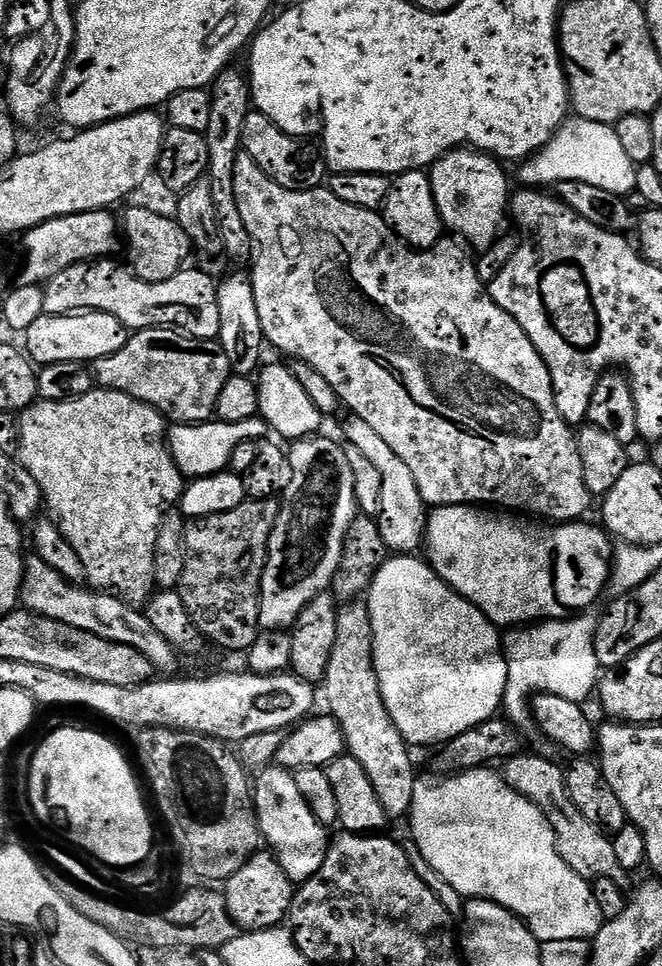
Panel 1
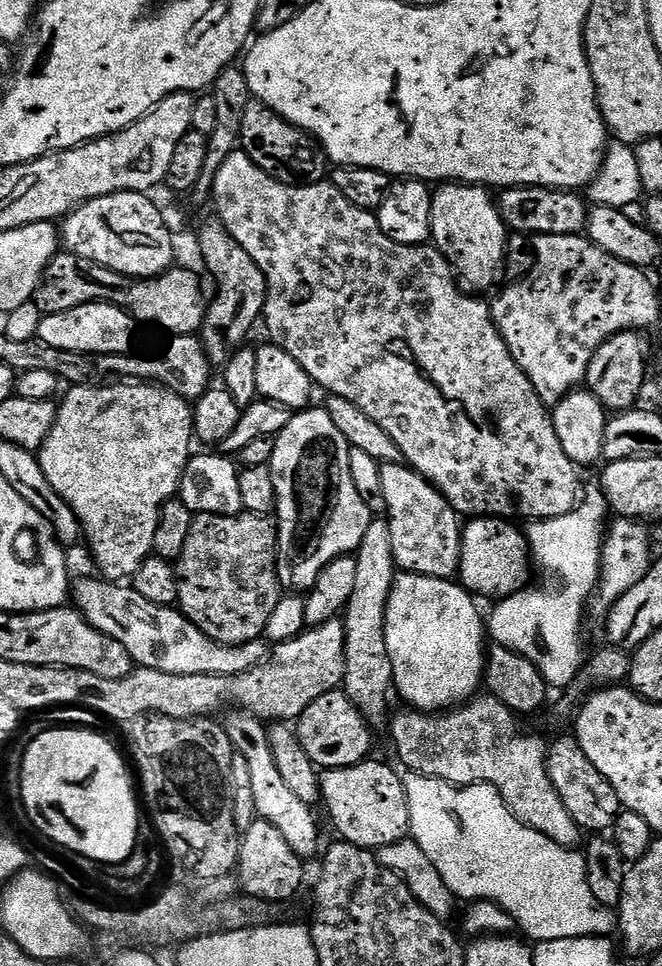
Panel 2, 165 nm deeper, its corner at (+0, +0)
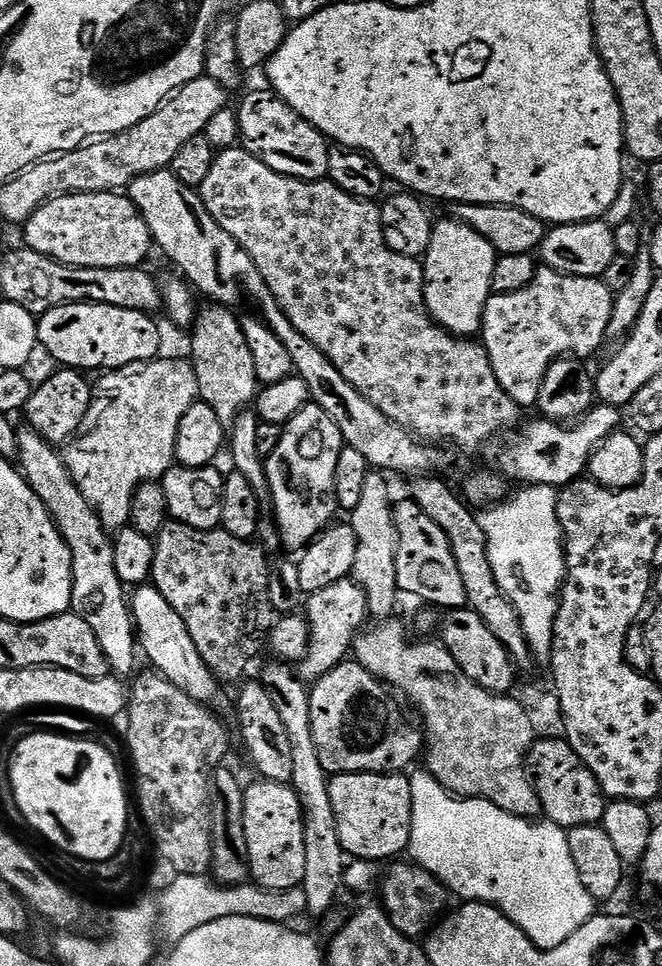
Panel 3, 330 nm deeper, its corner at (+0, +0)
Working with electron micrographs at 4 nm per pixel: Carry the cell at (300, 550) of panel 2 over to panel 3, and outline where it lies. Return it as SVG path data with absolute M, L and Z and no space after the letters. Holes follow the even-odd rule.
M314 403L283 425L283 430L278 447L266 457L264 466L272 495L270 507L276 511L274 519L283 547L303 550L333 523L332 515L338 512L334 480L340 452L346 445L334 418Z

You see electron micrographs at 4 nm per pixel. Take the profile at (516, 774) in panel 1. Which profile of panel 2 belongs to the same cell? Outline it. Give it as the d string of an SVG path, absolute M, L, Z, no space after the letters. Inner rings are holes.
M477 694L471 700L439 714L403 710L391 717L390 733L392 744L396 747L396 756L409 772L417 772L430 776L433 780L445 780L447 784L467 786L469 784L488 784L506 802L506 806L528 828L538 830L550 842L563 848L575 849L582 837L582 829L574 818L570 818L570 810L562 806L562 798L558 798L558 790L550 782L548 773L548 744L536 736L524 736L520 729L517 713L508 709L501 700L491 694Z

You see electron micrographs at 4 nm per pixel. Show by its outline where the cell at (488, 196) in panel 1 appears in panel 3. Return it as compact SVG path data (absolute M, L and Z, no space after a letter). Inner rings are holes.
M455 218L447 219L437 219L433 223L428 253L422 258L424 304L429 315L448 332L461 338L472 338L481 331L486 302L493 295L492 279L498 253L471 224Z

